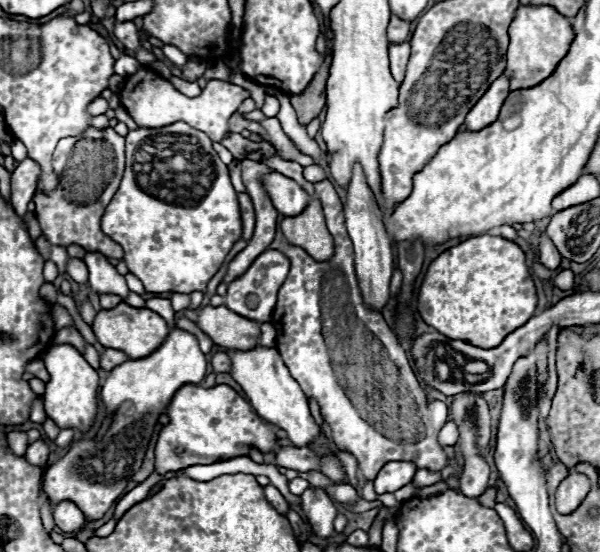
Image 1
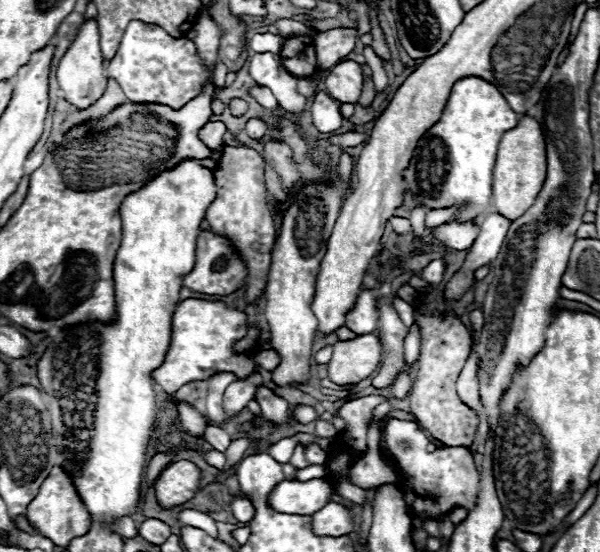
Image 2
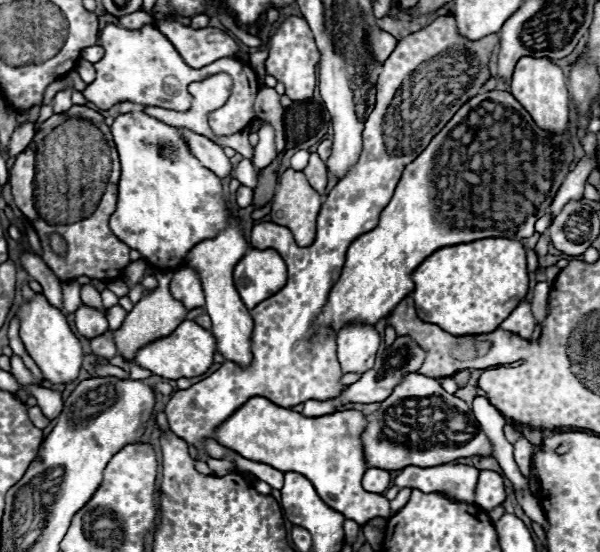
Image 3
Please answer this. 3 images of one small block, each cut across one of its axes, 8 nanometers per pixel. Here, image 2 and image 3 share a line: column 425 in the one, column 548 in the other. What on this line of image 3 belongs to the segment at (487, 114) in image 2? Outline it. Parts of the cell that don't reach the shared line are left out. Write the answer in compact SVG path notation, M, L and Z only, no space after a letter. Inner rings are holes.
M492 90L472 96L452 120L432 138L428 148L406 166L392 200L380 212L378 226L358 236L348 252L342 274L332 286L326 304L314 318L314 326L340 332L348 324L372 326L388 316L402 298L414 290L410 274L438 248L474 242L482 238L522 240L532 236L534 222L544 216L572 164L570 132L562 136L540 130L510 92Z

